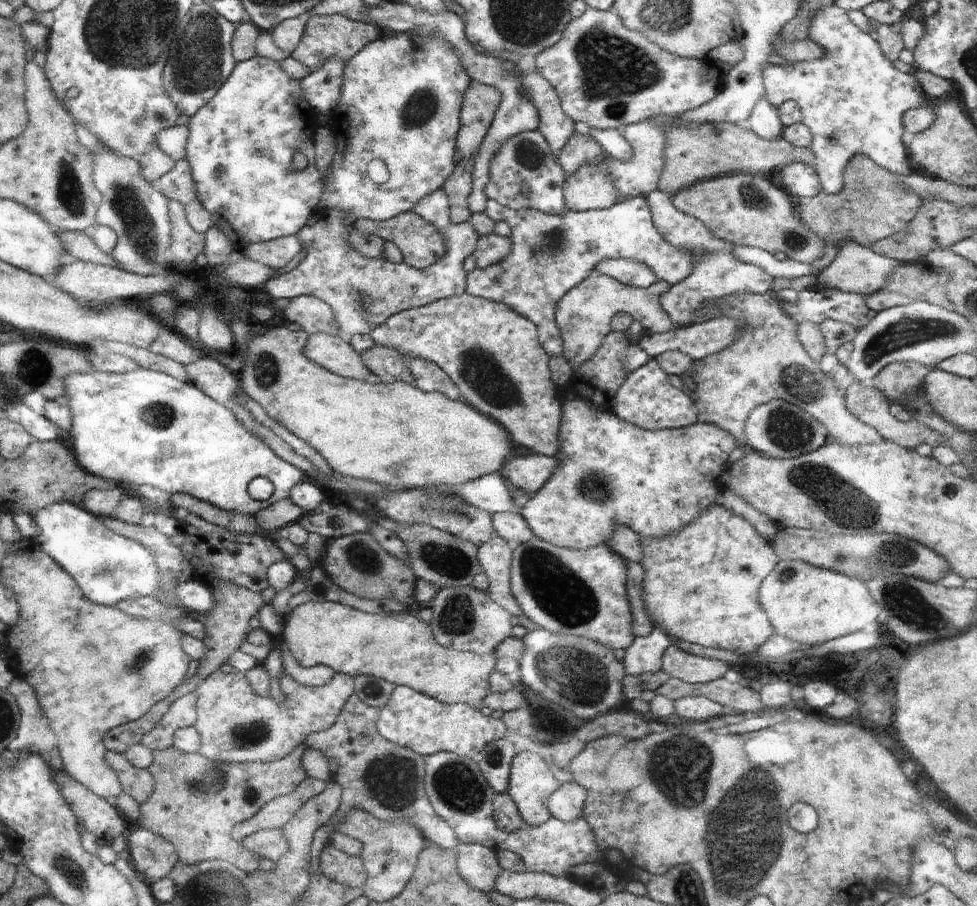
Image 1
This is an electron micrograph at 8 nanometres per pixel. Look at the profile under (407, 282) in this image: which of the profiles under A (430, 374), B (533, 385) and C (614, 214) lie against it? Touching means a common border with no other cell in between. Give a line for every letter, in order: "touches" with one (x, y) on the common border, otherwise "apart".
A: apart
B: touches (417, 307)
C: touches (467, 283)

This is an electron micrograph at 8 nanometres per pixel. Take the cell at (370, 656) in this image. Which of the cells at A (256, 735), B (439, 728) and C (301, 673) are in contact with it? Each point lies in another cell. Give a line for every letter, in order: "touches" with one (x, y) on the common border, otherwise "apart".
A: touches (345, 673)
B: touches (438, 699)
C: touches (306, 666)

